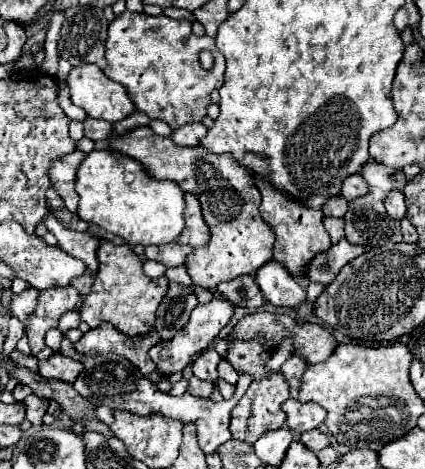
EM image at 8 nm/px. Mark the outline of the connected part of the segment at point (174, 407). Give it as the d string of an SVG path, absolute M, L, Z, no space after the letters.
M119 355L83 357L81 361L85 365L85 371L73 383L77 393L81 393L85 399L91 399L91 403L95 403L95 405L107 405L107 407L111 407L115 411L119 411L119 409L125 411L127 409L127 411L137 413L137 415L161 413L161 415L167 415L167 417L177 419L181 423L193 421L197 425L197 439L199 439L199 447L203 449L203 453L215 453L217 447L221 447L221 443L227 443L231 439L231 431L229 431L231 407L239 402L252 381L249 375L241 375L236 383L233 397L229 401L215 403L211 399L193 397L189 393L185 393L181 397L173 397L169 393L161 393L155 383L145 379L139 373L137 367L133 367L127 359L121 359Z

